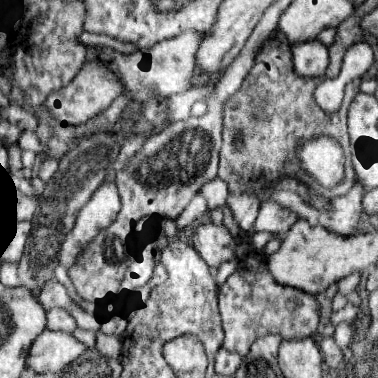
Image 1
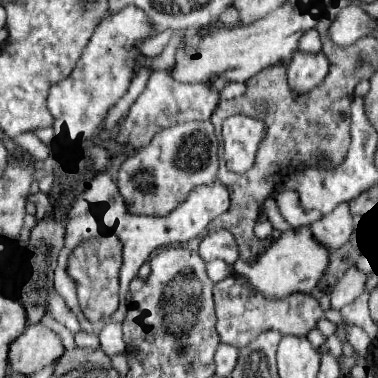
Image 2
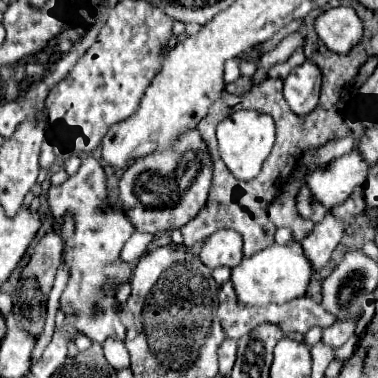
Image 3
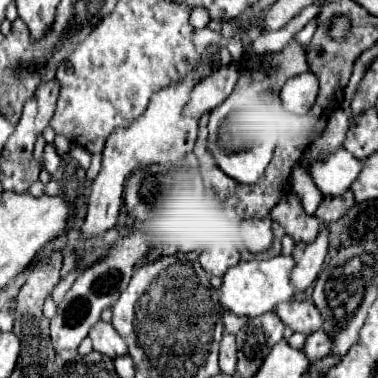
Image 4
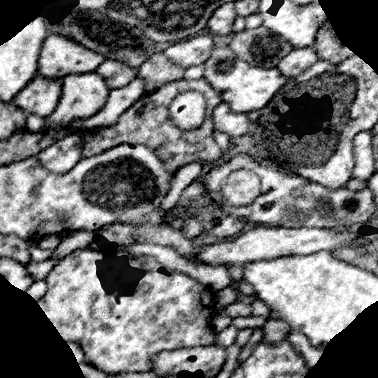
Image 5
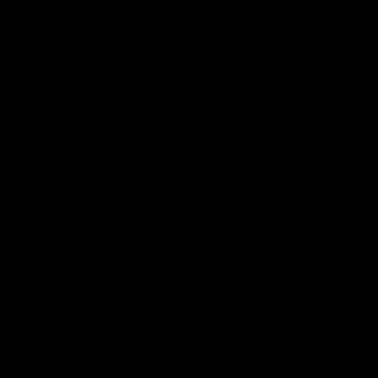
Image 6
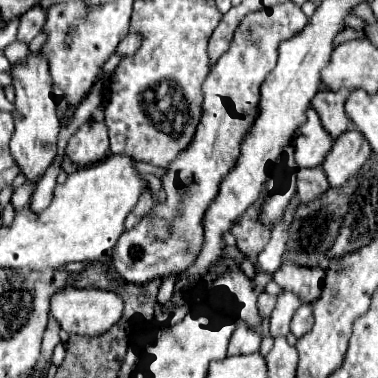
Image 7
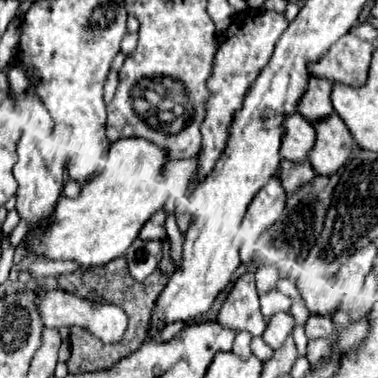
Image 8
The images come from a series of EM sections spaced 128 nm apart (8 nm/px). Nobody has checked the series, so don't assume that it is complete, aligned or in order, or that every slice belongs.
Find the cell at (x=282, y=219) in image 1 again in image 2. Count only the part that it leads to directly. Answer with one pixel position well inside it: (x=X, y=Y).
(x=292, y=213)

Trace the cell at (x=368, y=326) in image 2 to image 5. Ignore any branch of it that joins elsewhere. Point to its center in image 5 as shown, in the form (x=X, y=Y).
(x=244, y=5)

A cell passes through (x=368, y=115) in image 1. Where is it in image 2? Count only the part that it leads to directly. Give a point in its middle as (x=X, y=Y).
(x=319, y=191)

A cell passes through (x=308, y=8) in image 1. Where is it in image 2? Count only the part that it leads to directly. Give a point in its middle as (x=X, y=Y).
(x=236, y=54)

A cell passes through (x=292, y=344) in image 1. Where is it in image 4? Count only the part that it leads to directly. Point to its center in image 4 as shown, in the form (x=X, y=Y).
(x=285, y=367)

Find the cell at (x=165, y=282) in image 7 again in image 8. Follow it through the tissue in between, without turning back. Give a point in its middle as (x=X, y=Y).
(x=172, y=231)

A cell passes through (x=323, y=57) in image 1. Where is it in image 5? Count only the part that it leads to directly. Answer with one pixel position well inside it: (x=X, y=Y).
(x=59, y=157)

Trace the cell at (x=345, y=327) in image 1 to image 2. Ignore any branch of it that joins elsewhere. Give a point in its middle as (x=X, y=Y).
(x=334, y=343)

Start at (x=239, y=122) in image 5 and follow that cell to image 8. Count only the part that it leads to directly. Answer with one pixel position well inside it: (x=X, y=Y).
(x=241, y=311)

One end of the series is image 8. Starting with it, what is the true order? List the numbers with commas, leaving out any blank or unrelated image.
8, 7, 5, 4, 3, 2, 1

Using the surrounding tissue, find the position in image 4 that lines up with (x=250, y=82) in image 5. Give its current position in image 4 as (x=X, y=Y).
(x=238, y=302)

